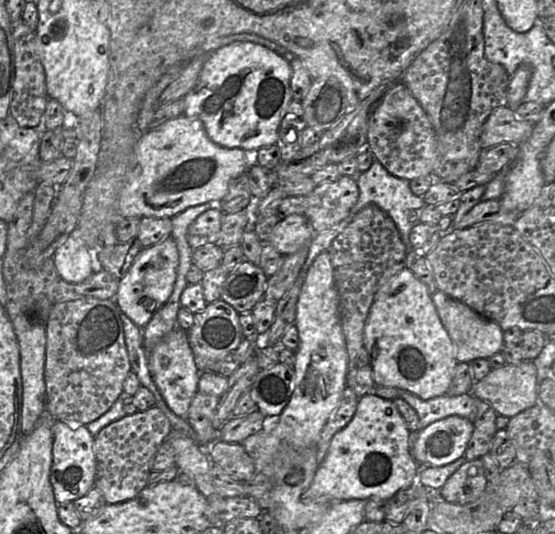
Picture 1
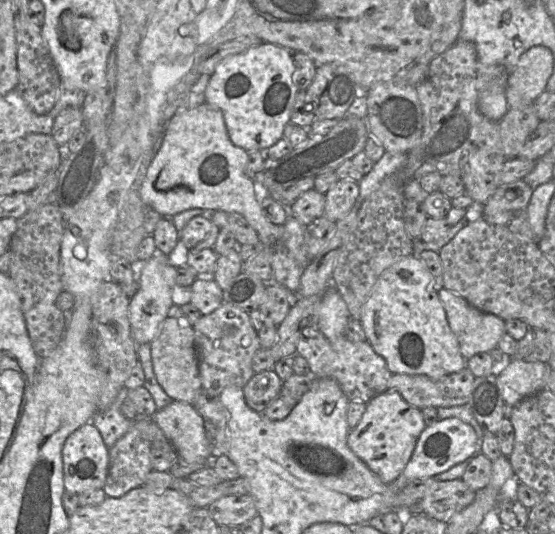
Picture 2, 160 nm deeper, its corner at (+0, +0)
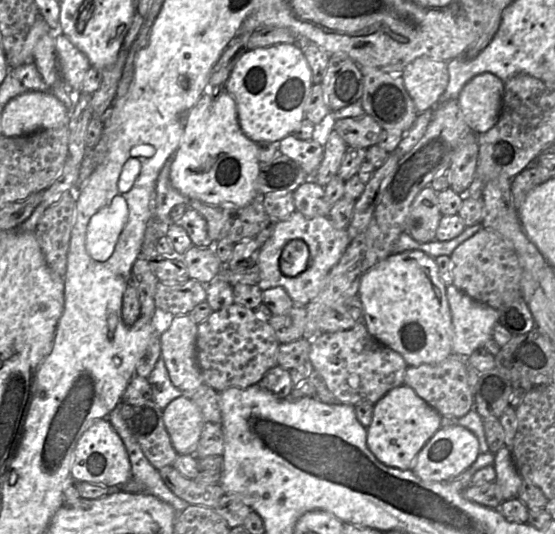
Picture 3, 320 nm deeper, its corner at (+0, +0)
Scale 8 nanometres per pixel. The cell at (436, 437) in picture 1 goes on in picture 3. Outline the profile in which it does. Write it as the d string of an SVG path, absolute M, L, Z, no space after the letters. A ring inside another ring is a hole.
M461 425L441 427L420 450L411 470L423 481L446 482L470 467L479 455L478 438Z

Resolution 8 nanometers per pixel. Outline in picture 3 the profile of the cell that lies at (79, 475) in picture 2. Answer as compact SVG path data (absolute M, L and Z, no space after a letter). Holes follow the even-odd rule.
M107 418L95 421L78 440L70 469L70 476L79 482L119 488L133 479L132 466L125 445Z

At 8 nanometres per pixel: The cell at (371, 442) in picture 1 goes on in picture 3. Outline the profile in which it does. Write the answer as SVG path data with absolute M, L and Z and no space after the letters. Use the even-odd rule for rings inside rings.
M409 386L388 391L373 405L372 422L367 427L367 446L384 465L402 470L411 469L420 450L441 428L441 415Z

